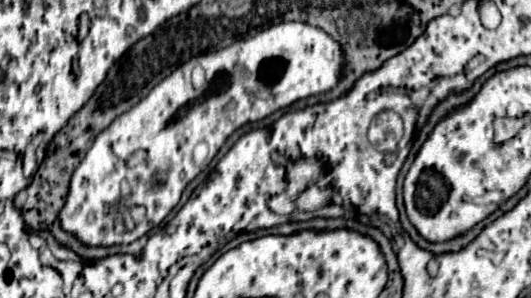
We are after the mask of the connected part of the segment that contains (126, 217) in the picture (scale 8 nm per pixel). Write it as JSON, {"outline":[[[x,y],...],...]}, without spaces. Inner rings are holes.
{"outline":[[[278,23],[254,37],[246,37],[244,41],[224,47],[222,51],[186,61],[182,67],[178,67],[178,71],[172,71],[162,83],[158,83],[146,99],[114,119],[114,123],[110,123],[110,127],[94,139],[86,157],[80,161],[72,175],[64,209],[58,213],[60,227],[88,247],[126,245],[140,239],[168,217],[168,213],[178,205],[184,187],[210,165],[218,149],[236,129],[250,121],[260,121],[280,109],[286,109],[298,99],[326,93],[338,85],[340,77],[342,47],[338,47],[338,43],[334,43],[334,39],[326,35],[326,31],[308,23]],[[198,59],[206,73],[202,87],[192,85],[192,69],[198,65]],[[200,141],[206,141],[208,157],[202,165],[196,165],[194,147]],[[134,205],[142,205],[146,209],[146,219],[138,225],[130,215],[130,209]]]}

